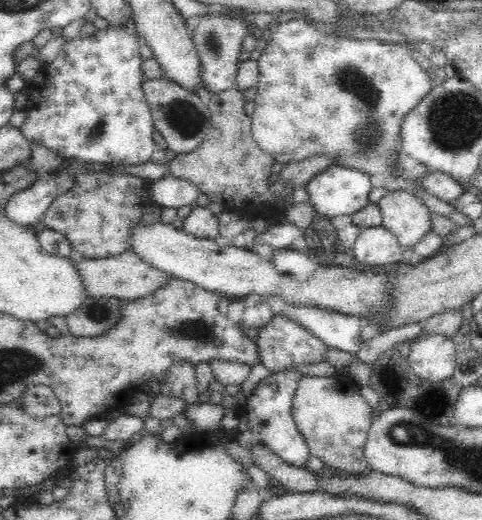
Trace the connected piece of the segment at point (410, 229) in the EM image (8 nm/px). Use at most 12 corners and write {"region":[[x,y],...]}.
{"region":[[392,190],[376,205],[381,225],[403,248],[431,227],[431,211],[407,190]]}

